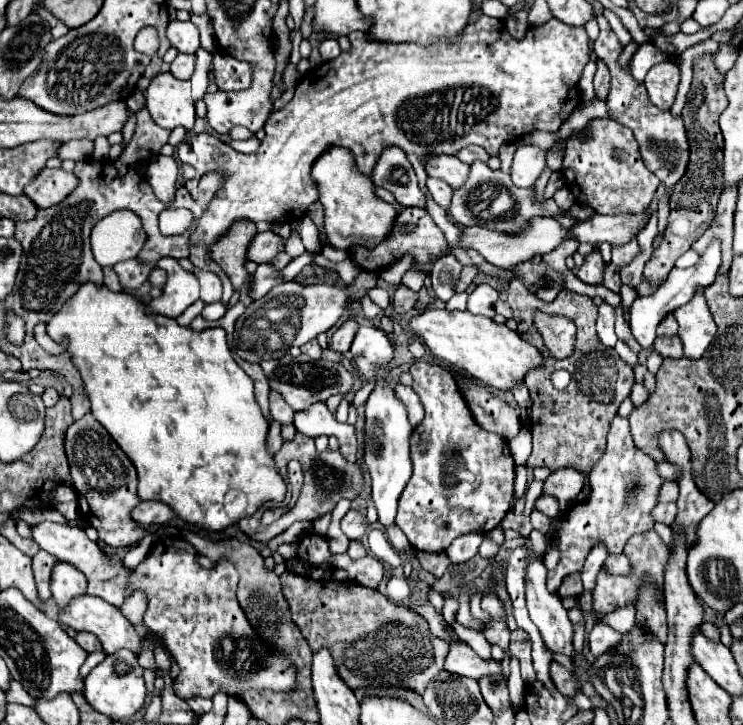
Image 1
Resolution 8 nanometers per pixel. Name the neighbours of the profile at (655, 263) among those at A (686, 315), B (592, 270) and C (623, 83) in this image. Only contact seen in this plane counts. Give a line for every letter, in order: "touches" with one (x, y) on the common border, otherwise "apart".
A: apart
B: apart
C: touches (689, 150)

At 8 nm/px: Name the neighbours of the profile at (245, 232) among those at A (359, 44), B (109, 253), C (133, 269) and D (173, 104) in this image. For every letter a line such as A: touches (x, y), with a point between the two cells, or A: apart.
A: touches (218, 237)
B: apart
C: apart
D: apart

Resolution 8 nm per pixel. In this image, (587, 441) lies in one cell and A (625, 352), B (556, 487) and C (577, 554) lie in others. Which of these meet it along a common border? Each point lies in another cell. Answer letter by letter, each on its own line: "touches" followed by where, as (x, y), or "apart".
A: touches (623, 359)
B: touches (572, 467)
C: touches (605, 447)

